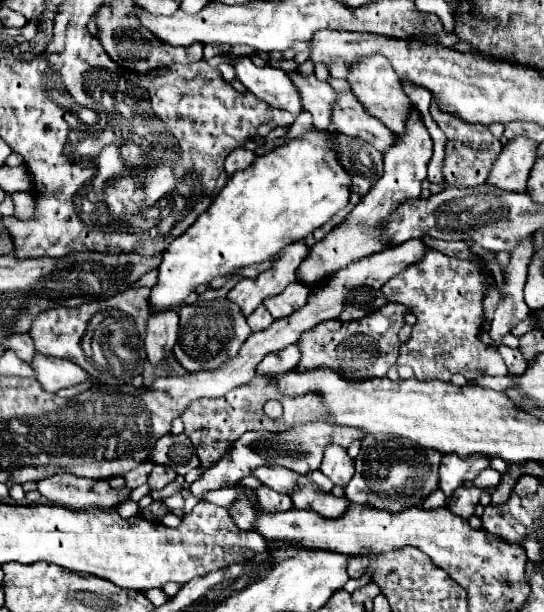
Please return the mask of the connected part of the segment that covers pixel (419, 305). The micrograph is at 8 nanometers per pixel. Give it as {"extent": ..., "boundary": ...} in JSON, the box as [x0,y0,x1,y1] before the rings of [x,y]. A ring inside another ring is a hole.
{"extent":[381,250,507,381],"boundary":[[[428,250],[419,263],[391,277],[381,287],[383,295],[389,299],[389,303],[401,303],[409,307],[417,317],[409,341],[401,345],[397,363],[411,367],[415,377],[421,381],[449,381],[449,377],[455,373],[467,379],[473,379],[475,373],[507,375],[501,355],[479,341],[479,329],[483,323],[483,297],[489,285],[493,285],[493,273],[487,261],[461,261],[435,250]]]}

